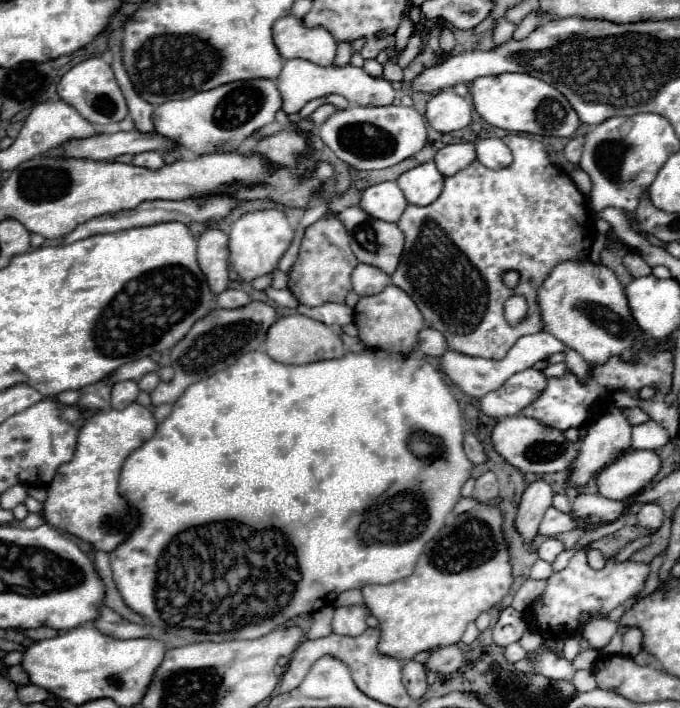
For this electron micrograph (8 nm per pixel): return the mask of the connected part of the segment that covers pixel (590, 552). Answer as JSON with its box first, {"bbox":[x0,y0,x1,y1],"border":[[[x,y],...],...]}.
{"bbox":[586,549,606,570],"border":[[[588,549],[586,551],[586,554],[588,559],[588,564],[590,565],[591,568],[595,570],[600,570],[605,566],[606,560],[603,554],[599,550]]]}

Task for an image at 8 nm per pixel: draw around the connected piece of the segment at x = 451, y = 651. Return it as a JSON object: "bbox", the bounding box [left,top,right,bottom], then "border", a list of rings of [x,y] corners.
{"bbox":[425,645,463,673],"border":[[[449,645],[433,649],[431,657],[425,663],[425,669],[435,673],[453,673],[461,665],[463,665],[463,651],[457,645]]]}

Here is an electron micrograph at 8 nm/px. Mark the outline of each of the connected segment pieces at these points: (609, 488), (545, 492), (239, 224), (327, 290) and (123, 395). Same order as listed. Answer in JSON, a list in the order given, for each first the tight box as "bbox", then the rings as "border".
[{"bbox":[597,451,661,501],"border":[[[627,451],[599,471],[597,489],[607,499],[623,501],[647,487],[659,469],[661,459],[655,451]]]},{"bbox":[515,481,553,543],"border":[[[545,481],[531,483],[523,493],[515,517],[515,529],[525,543],[531,543],[535,539],[543,513],[551,507],[551,499],[553,499],[553,491]]]},{"bbox":[229,209,293,283],"border":[[[267,209],[267,211],[253,211],[243,217],[239,217],[231,225],[229,233],[229,253],[231,253],[231,265],[235,267],[239,279],[243,283],[251,283],[253,279],[271,273],[287,247],[293,241],[293,227],[289,225],[285,213],[277,209]]]},{"bbox":[289,217,357,307],"border":[[[337,217],[319,219],[305,229],[299,257],[289,271],[289,289],[301,305],[319,307],[325,303],[345,303],[345,295],[351,291],[351,271],[357,267],[357,259],[351,253],[347,241],[347,229]]]},{"bbox":[111,381,139,409],"border":[[[121,381],[115,383],[111,389],[111,407],[113,409],[123,409],[129,403],[133,403],[139,395],[139,387],[135,381]]]}]

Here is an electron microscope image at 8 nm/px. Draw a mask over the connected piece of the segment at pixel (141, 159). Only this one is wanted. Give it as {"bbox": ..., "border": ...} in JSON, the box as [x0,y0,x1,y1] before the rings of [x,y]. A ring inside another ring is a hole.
{"bbox":[131,151,163,169],"border":[[[155,151],[139,153],[139,155],[133,157],[131,165],[139,165],[139,167],[145,167],[145,169],[159,169],[159,165],[163,165],[163,157]]]}

